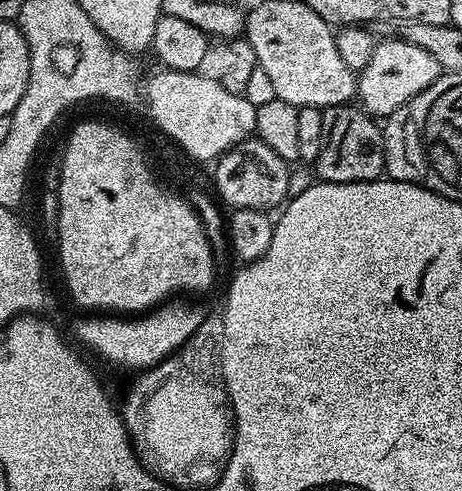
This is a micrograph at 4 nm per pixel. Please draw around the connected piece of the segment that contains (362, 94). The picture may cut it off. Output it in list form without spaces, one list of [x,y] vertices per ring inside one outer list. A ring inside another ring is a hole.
[[[400,36],[377,41],[374,52],[364,70],[359,71],[356,80],[356,93],[358,102],[367,113],[377,119],[387,119],[402,104],[406,104],[418,92],[422,92],[442,73],[441,66],[430,53],[410,42],[404,41]]]

